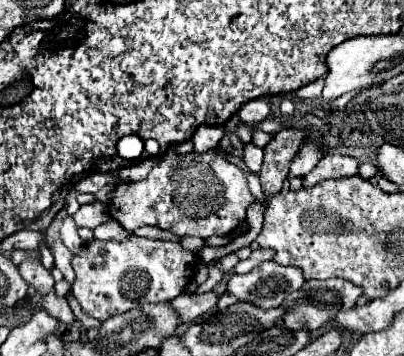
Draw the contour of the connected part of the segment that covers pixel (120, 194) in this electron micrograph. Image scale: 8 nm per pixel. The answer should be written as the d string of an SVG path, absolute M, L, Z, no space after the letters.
M171 147L147 179L139 183L119 183L107 209L109 217L119 221L127 231L153 225L177 237L207 239L211 235L229 235L237 229L245 221L245 211L253 201L255 197L247 187L243 171L217 151L179 157Z

